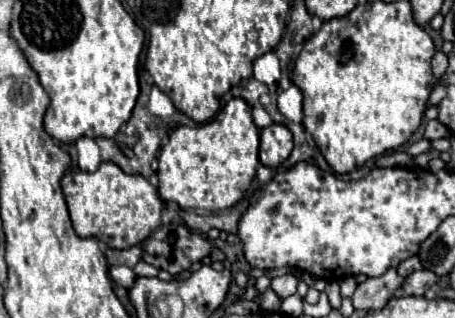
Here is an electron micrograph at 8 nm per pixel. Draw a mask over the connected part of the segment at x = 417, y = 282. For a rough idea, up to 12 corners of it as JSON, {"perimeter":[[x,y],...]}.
{"perimeter":[[429,269],[411,273],[403,291],[407,295],[423,295],[439,281]]}

